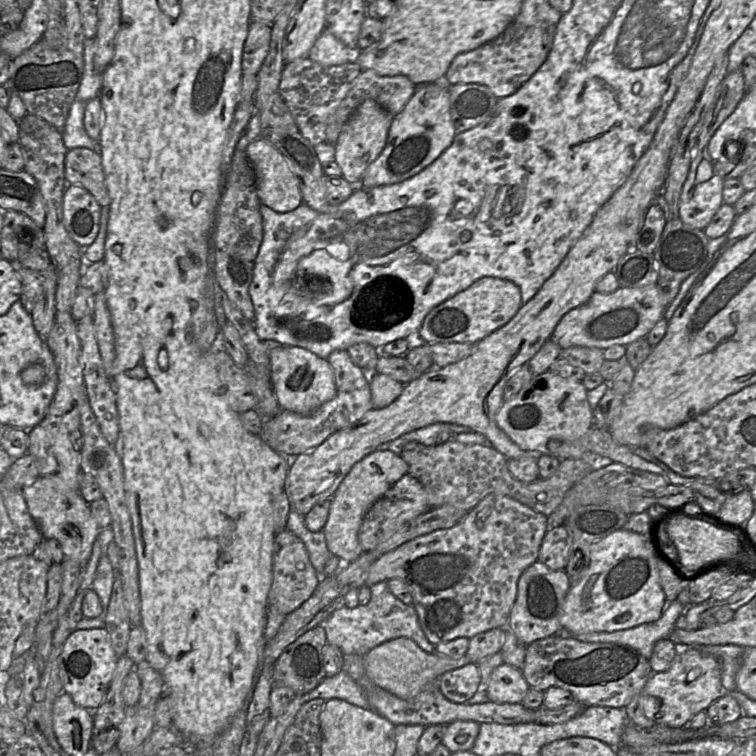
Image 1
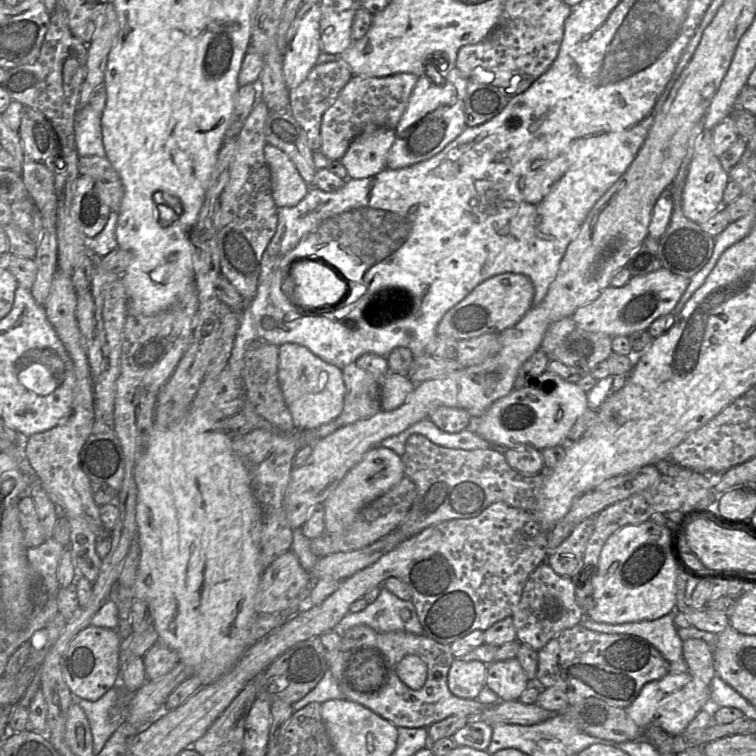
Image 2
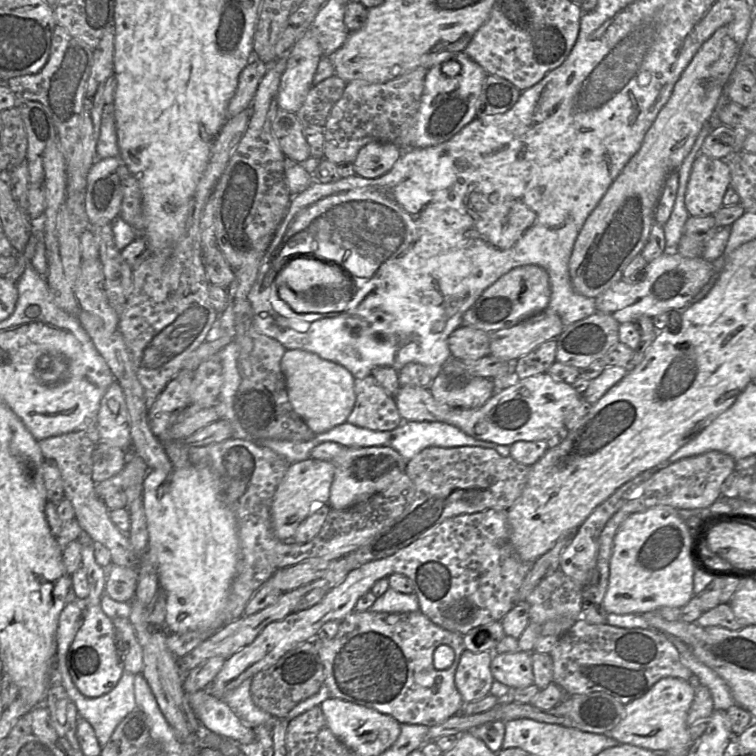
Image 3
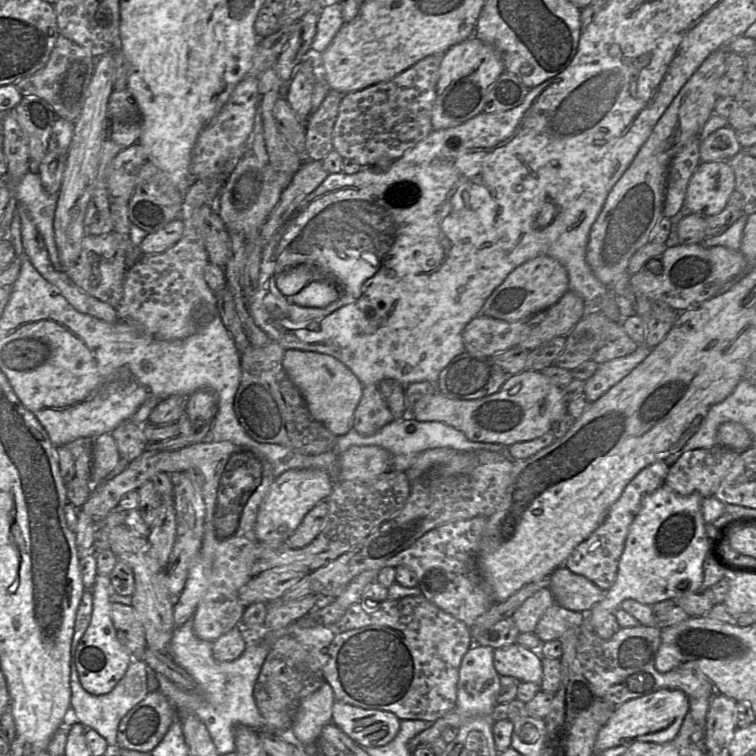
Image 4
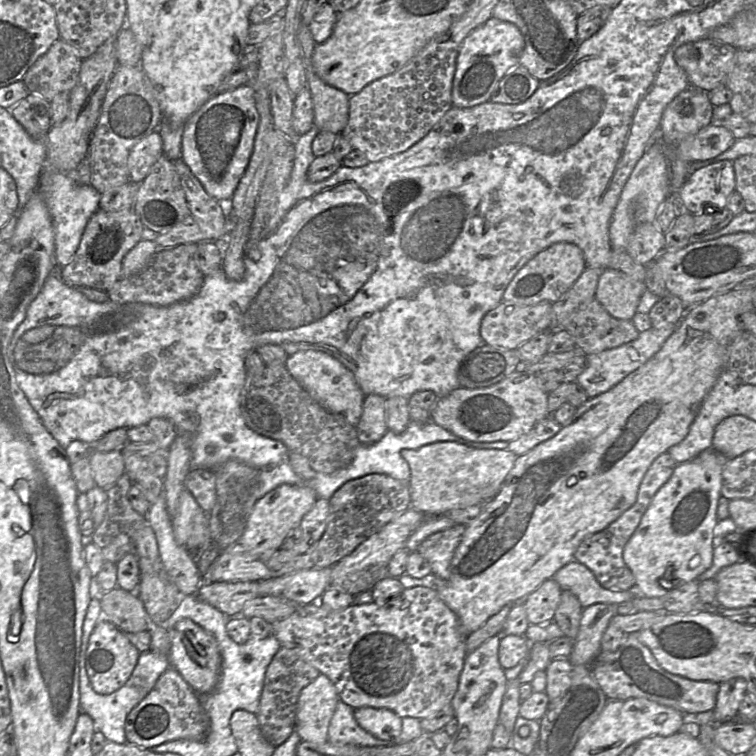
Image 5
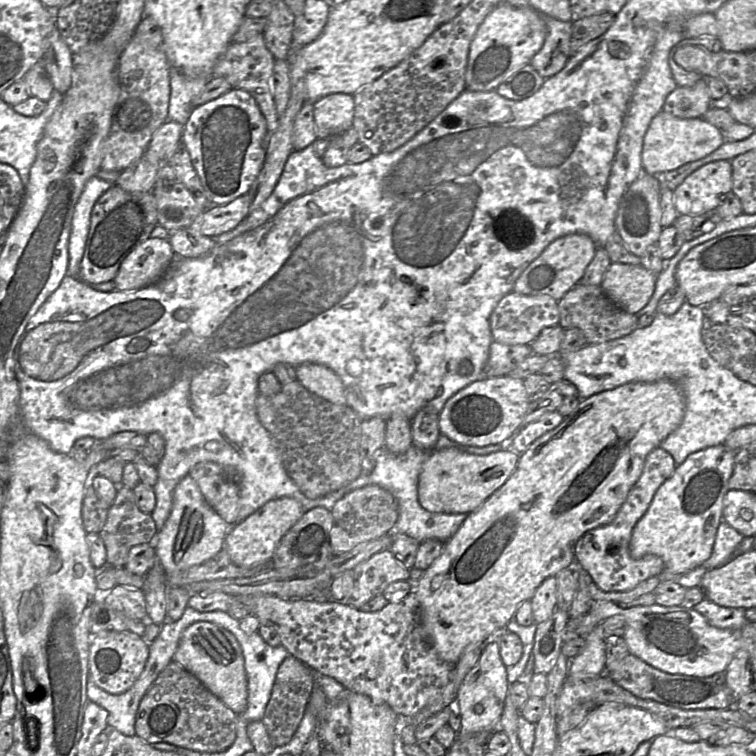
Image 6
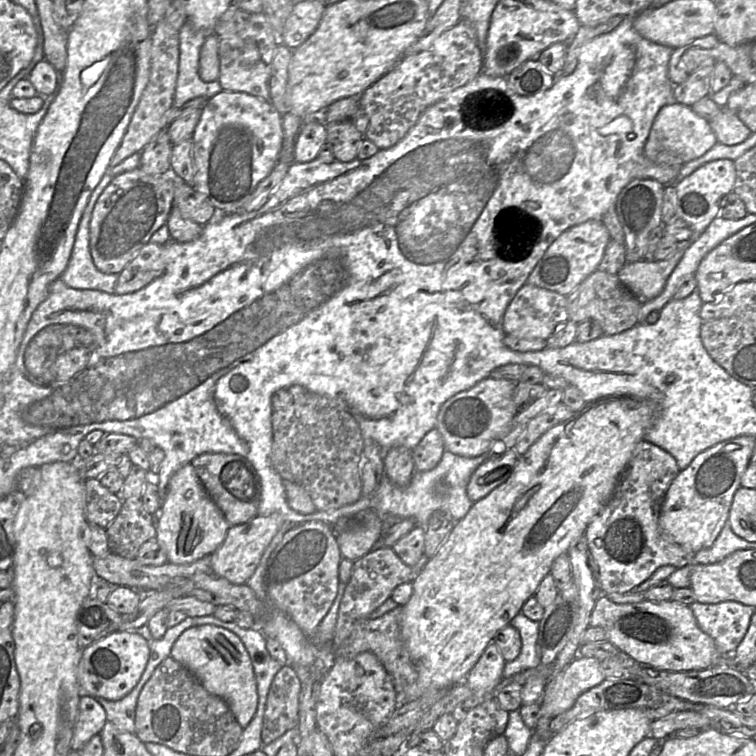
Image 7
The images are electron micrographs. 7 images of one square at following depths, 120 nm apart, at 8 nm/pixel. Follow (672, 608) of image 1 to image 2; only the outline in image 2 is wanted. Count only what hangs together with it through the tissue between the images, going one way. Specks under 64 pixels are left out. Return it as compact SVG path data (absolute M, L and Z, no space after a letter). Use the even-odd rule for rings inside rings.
M674 609L672 612L658 618L655 620L643 620L638 622L628 622L622 624L608 624L596 622L589 617L584 617L580 624L585 628L606 634L629 634L643 638L650 642L661 654L662 656L670 663L678 659L683 658L682 655L682 644L683 641L680 639L677 627L674 624L674 616L677 611Z

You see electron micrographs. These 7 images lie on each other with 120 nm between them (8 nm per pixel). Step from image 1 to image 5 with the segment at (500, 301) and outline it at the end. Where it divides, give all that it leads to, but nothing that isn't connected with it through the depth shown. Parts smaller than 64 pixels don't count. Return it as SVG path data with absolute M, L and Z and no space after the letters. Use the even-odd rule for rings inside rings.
M555 243L539 252L515 274L503 293L502 301L520 306L555 303L572 287L586 267L583 251L577 245Z

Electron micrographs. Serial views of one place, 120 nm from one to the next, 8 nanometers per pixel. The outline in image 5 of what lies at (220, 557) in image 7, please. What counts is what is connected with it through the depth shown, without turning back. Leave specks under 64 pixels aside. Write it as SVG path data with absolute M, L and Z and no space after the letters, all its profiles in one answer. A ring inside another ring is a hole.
M282 484L255 504L239 541L244 549L251 553L271 553L281 548L286 537L299 526L303 517L312 509L318 497L307 485Z

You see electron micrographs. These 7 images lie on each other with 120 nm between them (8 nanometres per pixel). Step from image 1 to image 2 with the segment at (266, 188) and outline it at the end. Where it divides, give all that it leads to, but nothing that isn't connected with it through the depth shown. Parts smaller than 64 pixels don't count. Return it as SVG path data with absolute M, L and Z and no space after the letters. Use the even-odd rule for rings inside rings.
M267 143L264 157L271 173L272 196L276 206L283 208L297 205L308 194L309 185L279 148Z

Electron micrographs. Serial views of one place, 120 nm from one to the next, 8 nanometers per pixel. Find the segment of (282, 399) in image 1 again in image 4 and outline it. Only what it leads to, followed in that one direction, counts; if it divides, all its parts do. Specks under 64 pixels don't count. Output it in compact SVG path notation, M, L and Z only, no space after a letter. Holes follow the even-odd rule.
M286 349L283 367L302 393L311 416L332 434L341 436L353 428L355 409L361 399L364 385L356 375L333 356L296 349Z

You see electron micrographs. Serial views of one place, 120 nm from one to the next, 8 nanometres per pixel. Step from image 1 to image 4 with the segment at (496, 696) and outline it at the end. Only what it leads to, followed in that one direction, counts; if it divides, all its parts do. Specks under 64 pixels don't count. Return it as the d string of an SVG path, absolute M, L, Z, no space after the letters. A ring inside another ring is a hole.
M511 644L494 650L493 664L502 677L510 676L521 682L540 686L543 678L542 656L520 644Z

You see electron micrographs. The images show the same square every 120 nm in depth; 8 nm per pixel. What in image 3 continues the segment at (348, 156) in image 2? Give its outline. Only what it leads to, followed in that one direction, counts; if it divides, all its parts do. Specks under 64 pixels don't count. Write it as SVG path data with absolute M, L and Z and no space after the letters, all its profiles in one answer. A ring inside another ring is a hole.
M370 142L363 146L353 162L355 175L377 178L394 166L402 154L399 146L388 142Z

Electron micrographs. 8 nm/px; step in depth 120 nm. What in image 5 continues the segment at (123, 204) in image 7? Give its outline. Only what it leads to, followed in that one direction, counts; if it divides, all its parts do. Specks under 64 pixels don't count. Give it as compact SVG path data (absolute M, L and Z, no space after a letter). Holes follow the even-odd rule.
M133 208L118 212L98 209L87 223L72 261L58 268L59 276L72 287L89 287L108 292L121 279L122 260L141 240L143 229L144 225Z

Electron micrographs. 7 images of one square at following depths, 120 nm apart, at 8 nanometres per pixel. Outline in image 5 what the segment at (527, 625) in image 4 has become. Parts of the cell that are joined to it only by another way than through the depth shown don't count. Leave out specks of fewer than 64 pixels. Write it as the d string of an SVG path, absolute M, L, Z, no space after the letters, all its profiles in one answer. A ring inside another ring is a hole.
M548 579L523 600L530 625L544 625L553 621L561 592L559 584L554 579Z

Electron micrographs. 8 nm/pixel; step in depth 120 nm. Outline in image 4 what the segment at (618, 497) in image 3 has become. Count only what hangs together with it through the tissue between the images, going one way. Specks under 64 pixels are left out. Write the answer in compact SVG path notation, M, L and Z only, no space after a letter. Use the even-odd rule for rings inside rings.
M660 460L642 469L626 485L621 496L610 507L601 525L573 549L564 566L573 573L586 577L605 592L611 588L617 578L618 564L629 527L640 511L641 502L645 496L664 484L669 468L665 460Z

